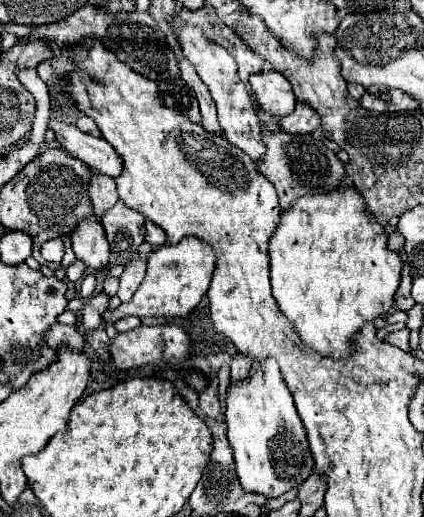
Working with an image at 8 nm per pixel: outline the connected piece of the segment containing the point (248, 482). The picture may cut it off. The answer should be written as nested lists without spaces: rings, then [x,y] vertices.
[[[274,358],[256,364],[244,382],[228,388],[226,424],[226,436],[234,450],[236,474],[246,492],[262,494],[264,498],[278,498],[290,488],[298,488],[312,474],[314,460],[306,432]]]

